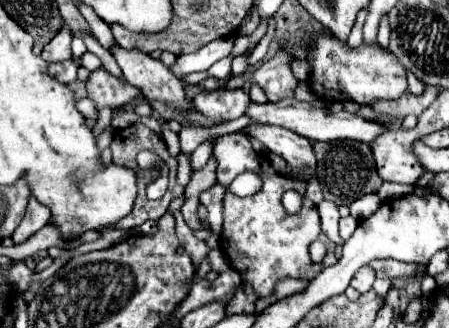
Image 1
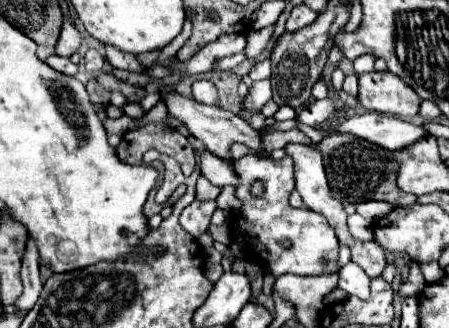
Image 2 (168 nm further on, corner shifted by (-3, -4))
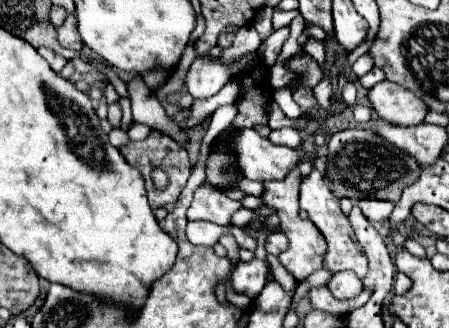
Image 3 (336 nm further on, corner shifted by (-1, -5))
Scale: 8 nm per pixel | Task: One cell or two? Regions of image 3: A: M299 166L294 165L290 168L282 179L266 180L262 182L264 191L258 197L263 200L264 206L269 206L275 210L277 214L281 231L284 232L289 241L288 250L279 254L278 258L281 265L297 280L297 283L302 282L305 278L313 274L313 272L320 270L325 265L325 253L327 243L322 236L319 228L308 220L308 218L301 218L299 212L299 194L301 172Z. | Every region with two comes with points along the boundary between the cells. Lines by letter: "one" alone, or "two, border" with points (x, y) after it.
A: one

